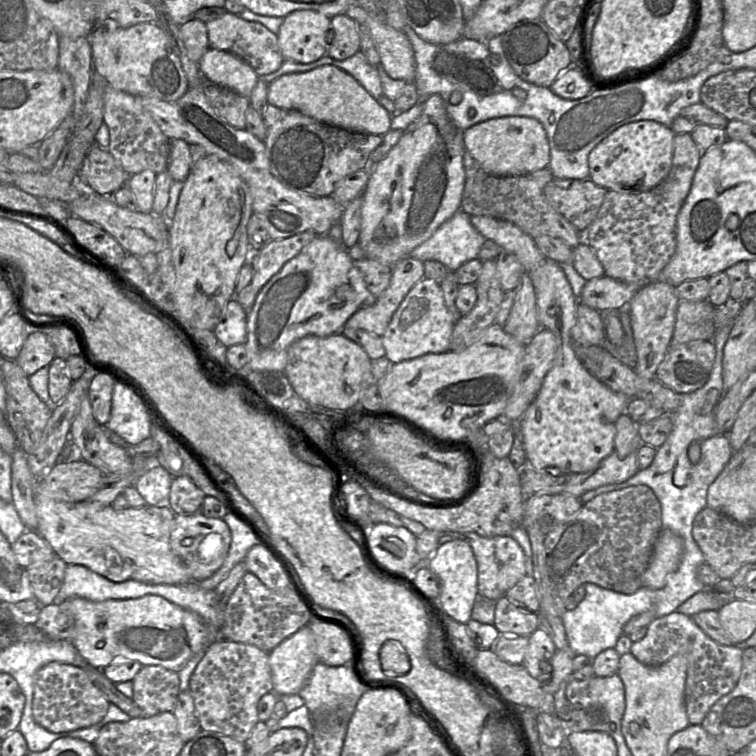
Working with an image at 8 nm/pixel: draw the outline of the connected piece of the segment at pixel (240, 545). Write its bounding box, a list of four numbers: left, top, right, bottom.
[198,512,264,590]

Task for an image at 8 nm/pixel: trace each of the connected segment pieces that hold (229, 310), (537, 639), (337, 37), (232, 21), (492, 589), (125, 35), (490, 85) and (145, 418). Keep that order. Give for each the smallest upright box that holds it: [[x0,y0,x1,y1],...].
[[213,298,247,348],[522,627,556,679],[327,14,360,60],[206,13,285,77],[459,532,525,601],[88,20,189,102],[433,51,499,95],[107,381,153,444]]

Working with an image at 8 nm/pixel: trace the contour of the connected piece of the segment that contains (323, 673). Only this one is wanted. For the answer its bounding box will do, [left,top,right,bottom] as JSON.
[299,662,373,722]

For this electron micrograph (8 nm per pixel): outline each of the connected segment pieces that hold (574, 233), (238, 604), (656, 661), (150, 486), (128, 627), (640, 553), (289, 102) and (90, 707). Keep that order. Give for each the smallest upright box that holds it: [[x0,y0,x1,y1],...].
[[460,150,584,248],[219,571,317,653],[630,611,743,725],[135,464,173,506],[67,595,211,673],[544,485,662,617],[267,65,392,136],[33,662,110,732]]

